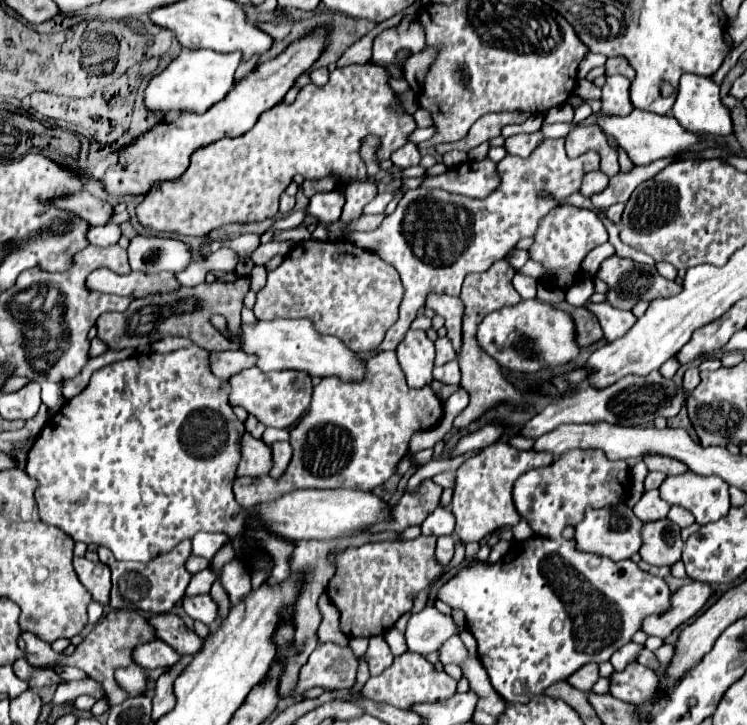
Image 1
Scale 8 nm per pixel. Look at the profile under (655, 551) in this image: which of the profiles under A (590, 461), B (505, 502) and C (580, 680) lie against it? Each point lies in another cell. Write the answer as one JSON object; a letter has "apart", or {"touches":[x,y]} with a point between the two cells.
{"A":"apart","B":"apart","C":"apart"}

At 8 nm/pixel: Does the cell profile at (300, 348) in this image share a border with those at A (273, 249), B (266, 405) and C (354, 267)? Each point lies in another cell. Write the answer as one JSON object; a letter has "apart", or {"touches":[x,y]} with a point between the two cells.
{"A":"apart","B":{"touches":[284,371]},"C":{"touches":[314,328]}}

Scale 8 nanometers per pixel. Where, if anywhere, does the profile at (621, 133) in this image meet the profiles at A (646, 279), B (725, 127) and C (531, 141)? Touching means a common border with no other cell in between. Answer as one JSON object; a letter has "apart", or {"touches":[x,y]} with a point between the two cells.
{"A":"apart","B":{"touches":[682,125]},"C":"apart"}

